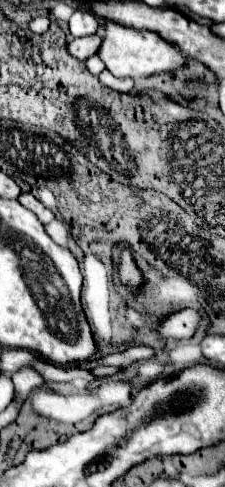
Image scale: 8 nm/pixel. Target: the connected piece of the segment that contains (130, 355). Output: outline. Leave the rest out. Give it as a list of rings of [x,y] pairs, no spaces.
[[[130,346],[130,348],[122,350],[122,352],[116,352],[116,354],[110,354],[110,356],[104,356],[104,358],[98,360],[78,364],[75,368],[93,370],[102,365],[132,366],[132,364],[148,360],[148,358],[154,358],[152,348],[148,348],[148,346]]]

